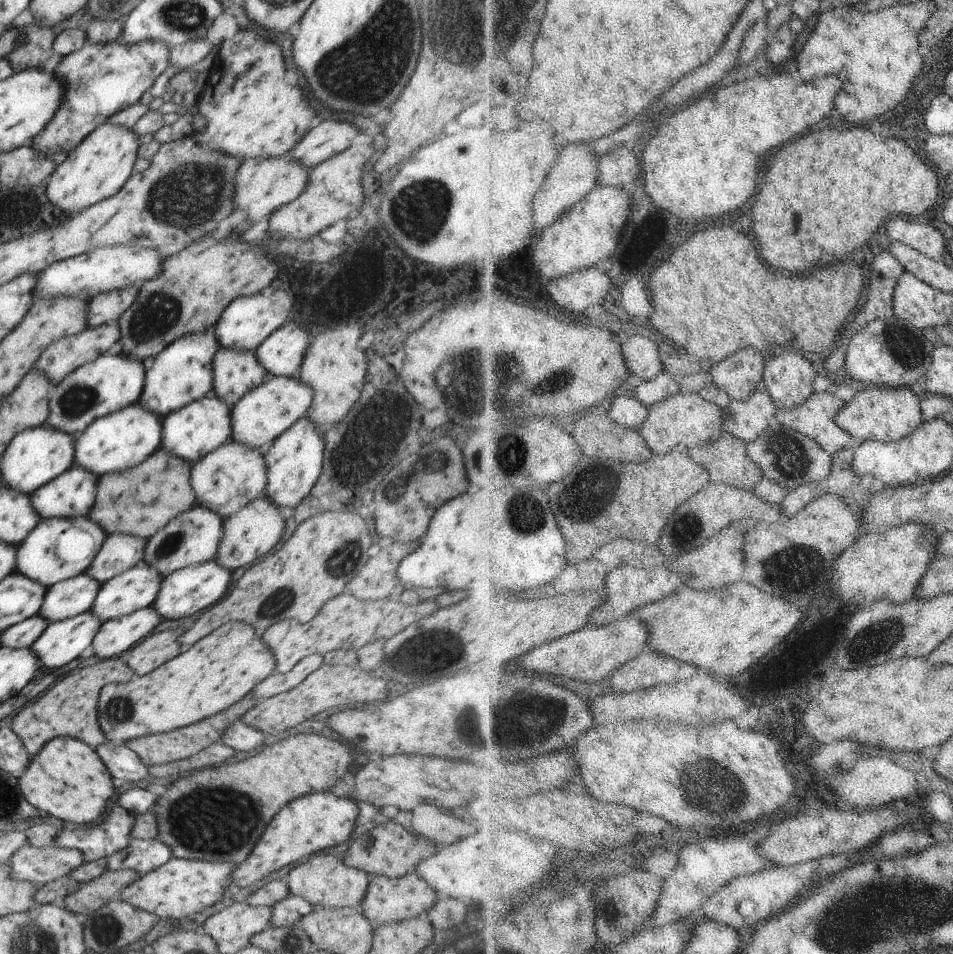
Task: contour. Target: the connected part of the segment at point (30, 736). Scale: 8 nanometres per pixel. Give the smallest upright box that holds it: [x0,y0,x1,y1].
[11,657,135,757]

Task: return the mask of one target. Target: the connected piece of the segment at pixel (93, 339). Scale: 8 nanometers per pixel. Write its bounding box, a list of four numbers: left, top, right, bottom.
[34,322,121,384]

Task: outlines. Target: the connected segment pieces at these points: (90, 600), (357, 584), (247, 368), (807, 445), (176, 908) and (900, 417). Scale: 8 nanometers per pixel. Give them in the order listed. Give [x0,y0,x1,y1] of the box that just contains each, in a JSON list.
[[38,573,102,624],[348,541,420,600],[212,348,269,408],[748,418,834,492],[120,857,236,925],[838,385,926,443]]

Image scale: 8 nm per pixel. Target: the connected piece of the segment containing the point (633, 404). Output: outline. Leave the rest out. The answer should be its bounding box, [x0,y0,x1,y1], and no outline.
[608,395,651,431]

